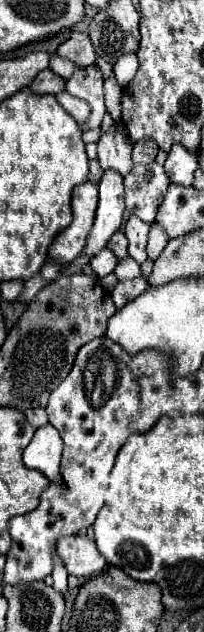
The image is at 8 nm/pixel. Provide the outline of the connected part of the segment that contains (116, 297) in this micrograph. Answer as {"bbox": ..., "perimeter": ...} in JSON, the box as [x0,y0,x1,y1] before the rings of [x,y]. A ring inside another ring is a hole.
{"bbox":[111,277,149,309],"perimeter":[[[137,277],[133,281],[119,281],[113,291],[111,291],[111,299],[115,303],[117,309],[121,309],[125,303],[133,301],[137,295],[141,295],[145,289],[149,287],[149,283],[143,277]]]}

